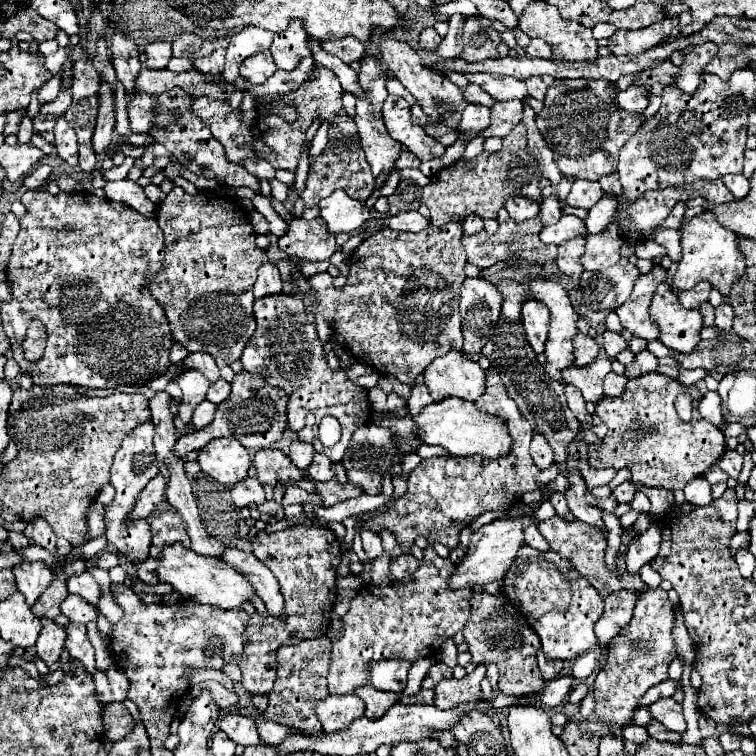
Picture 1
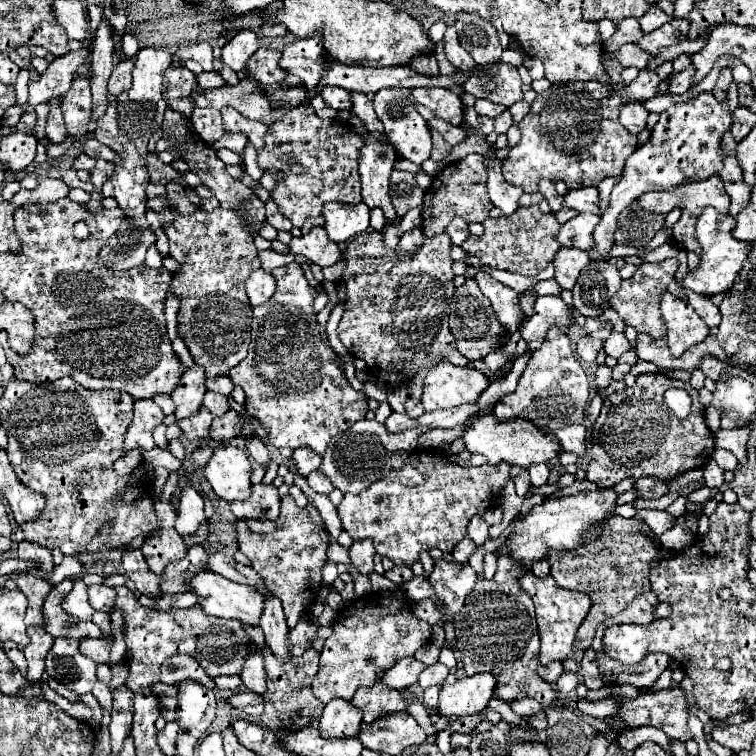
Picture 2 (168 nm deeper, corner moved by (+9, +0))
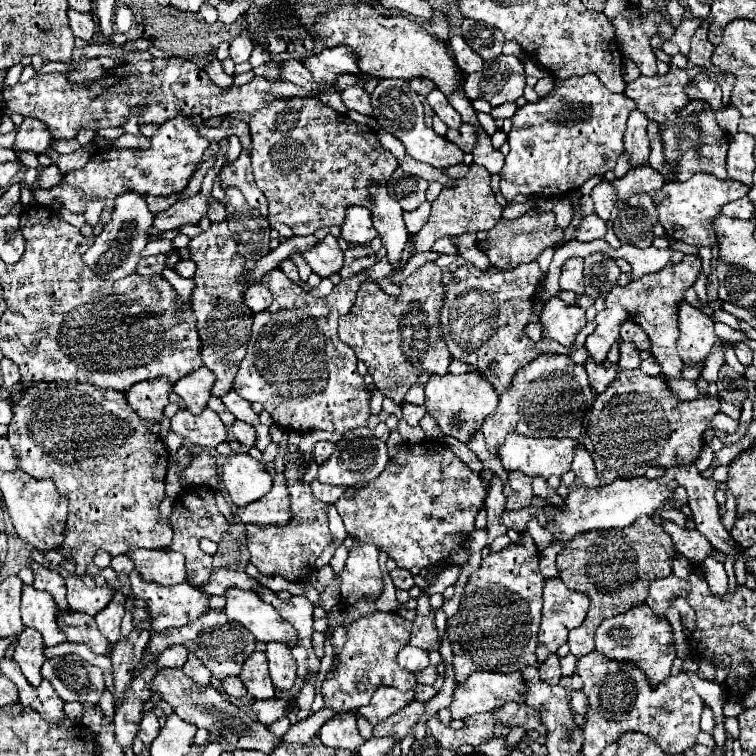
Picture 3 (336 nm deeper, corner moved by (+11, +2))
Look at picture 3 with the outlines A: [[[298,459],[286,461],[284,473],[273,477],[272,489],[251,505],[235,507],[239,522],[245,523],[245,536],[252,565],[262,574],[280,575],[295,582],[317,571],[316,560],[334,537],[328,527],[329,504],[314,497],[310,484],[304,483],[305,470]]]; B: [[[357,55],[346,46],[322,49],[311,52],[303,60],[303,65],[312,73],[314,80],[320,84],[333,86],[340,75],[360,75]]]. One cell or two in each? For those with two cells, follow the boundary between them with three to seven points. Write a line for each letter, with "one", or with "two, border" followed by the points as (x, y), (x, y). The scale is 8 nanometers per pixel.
A: two, border (284, 473), (290, 498), (291, 518), (284, 525), (263, 527), (253, 523), (245, 524)
B: one

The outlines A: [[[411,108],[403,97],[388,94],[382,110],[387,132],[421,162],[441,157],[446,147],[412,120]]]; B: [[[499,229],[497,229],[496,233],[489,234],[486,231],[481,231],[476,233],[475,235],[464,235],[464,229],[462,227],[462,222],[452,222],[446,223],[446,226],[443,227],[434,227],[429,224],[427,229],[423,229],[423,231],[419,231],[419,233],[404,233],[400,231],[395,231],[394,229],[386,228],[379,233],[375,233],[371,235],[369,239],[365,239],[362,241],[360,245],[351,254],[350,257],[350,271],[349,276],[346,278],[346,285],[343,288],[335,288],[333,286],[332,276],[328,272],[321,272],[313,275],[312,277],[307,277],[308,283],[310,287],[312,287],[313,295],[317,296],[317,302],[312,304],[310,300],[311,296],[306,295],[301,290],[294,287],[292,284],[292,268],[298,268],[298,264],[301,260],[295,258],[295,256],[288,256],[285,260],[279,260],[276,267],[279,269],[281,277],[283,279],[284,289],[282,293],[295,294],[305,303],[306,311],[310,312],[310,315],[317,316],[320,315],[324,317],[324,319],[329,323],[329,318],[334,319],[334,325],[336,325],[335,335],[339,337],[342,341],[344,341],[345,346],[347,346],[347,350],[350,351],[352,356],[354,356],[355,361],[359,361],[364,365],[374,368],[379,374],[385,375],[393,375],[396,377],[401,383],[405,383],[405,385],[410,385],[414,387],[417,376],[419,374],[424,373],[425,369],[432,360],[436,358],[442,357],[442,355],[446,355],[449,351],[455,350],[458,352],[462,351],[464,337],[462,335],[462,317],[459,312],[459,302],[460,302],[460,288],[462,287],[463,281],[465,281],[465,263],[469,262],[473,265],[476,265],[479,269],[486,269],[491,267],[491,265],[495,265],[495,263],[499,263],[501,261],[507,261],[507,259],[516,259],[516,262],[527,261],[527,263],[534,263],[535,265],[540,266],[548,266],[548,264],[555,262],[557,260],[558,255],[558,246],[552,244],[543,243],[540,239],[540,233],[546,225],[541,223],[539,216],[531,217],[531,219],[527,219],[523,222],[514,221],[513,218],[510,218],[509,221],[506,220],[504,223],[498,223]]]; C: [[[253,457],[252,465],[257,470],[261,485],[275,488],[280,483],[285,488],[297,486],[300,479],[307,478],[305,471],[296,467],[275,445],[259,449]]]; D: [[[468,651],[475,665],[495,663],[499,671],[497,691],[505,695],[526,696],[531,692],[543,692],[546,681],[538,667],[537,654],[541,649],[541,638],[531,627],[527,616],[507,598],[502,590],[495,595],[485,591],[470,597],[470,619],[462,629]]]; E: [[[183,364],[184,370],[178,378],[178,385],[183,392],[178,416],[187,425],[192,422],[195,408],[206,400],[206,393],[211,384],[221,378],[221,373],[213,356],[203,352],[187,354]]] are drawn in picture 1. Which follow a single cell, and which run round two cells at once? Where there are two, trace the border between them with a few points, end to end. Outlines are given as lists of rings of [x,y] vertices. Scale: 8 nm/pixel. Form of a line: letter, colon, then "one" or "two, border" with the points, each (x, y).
A: one
B: two, border (464, 235), (461, 238), (461, 244), (468, 261)
C: one
D: one
E: two, border (184, 369), (198, 369), (212, 382)

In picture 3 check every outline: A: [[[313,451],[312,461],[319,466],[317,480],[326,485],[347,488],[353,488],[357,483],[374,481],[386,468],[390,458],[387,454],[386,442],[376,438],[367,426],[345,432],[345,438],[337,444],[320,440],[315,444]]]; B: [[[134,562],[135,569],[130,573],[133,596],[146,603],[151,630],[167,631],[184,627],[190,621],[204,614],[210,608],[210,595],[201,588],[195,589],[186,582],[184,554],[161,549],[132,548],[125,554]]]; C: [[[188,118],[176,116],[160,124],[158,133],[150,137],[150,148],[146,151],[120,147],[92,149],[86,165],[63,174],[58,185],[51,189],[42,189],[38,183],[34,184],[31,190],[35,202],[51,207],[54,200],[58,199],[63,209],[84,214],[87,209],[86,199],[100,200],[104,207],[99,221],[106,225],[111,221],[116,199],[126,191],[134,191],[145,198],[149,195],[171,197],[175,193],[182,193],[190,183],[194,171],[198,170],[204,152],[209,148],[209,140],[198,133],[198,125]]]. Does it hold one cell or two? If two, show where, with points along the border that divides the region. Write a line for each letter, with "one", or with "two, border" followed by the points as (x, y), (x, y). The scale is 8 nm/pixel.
A: two, border (335, 444), (329, 457), (318, 465)
B: two, border (135, 568), (138, 575), (147, 582), (157, 582), (162, 585), (185, 582)
C: one

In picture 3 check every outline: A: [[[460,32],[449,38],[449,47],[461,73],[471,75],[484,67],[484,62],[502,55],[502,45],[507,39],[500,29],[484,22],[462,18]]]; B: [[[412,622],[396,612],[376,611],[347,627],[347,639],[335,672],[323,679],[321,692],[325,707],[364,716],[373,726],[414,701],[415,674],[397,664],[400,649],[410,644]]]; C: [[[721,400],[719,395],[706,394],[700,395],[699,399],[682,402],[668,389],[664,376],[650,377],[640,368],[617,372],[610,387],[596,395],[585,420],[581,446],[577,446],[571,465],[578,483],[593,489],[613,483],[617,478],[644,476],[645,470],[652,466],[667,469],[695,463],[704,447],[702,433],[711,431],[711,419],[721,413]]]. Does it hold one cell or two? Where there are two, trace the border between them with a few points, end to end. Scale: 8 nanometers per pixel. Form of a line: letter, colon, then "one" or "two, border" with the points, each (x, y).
A: two, border (459, 32), (461, 37), (485, 61)
B: two, border (411, 690), (400, 690), (394, 686), (381, 684), (373, 692), (369, 702), (355, 712)
C: two, border (581, 446), (593, 461), (601, 484)

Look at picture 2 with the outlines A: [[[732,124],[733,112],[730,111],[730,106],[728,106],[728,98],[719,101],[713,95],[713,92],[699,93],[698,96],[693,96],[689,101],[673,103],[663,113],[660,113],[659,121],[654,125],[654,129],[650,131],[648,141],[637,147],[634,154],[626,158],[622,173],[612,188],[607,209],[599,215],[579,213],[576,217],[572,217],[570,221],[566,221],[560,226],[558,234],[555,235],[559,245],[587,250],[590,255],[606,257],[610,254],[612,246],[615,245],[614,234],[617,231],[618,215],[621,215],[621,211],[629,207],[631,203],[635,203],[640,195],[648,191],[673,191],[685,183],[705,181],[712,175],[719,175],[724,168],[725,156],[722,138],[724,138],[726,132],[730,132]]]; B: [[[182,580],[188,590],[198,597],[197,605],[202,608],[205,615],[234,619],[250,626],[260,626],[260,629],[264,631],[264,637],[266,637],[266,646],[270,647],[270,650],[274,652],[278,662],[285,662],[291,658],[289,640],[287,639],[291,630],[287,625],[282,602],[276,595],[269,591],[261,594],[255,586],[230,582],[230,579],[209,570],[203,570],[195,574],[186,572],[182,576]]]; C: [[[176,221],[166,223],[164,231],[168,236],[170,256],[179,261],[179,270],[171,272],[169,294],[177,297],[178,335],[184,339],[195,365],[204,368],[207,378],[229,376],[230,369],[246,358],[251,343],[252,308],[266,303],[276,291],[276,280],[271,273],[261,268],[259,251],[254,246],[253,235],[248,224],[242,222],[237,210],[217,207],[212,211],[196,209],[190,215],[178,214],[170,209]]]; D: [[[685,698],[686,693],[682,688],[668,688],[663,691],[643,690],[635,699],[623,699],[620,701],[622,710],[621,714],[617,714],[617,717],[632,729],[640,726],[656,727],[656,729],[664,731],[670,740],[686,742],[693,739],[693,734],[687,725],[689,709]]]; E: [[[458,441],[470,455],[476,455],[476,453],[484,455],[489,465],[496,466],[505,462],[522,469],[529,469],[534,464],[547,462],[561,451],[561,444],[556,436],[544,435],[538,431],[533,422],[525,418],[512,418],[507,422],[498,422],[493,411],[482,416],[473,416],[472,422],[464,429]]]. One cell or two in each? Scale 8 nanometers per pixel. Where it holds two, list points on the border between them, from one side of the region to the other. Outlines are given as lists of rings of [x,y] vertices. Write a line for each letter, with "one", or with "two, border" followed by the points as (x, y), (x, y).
A: two, border (600, 213), (597, 225), (591, 235), (593, 242), (587, 250)
B: two, border (262, 594), (263, 608), (258, 619), (259, 625)
C: two, border (260, 268), (256, 268), (244, 280), (244, 292), (252, 307)
D: one
E: one

